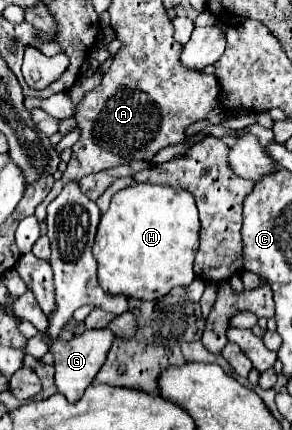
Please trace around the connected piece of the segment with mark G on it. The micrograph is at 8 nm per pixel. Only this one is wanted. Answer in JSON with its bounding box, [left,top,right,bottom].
[50,329,112,403]

